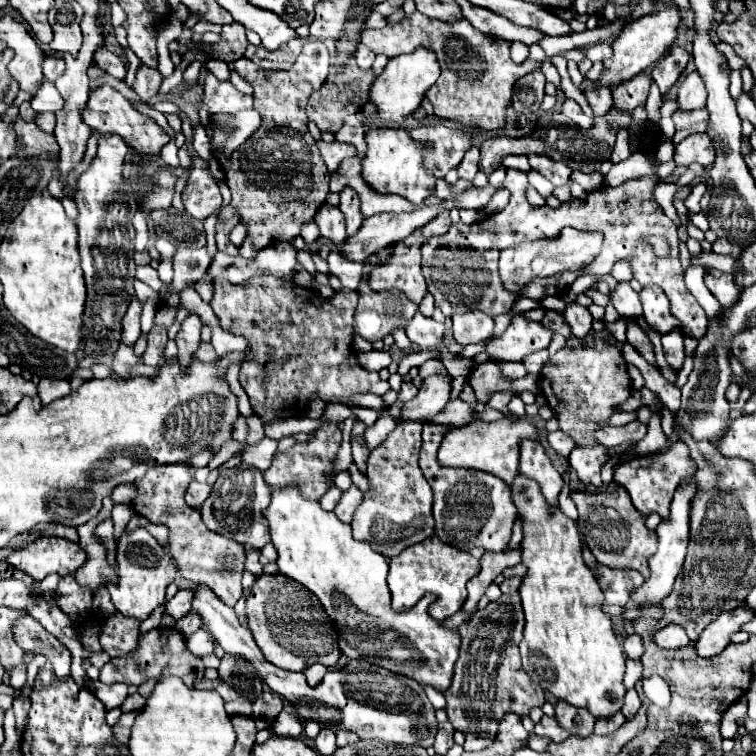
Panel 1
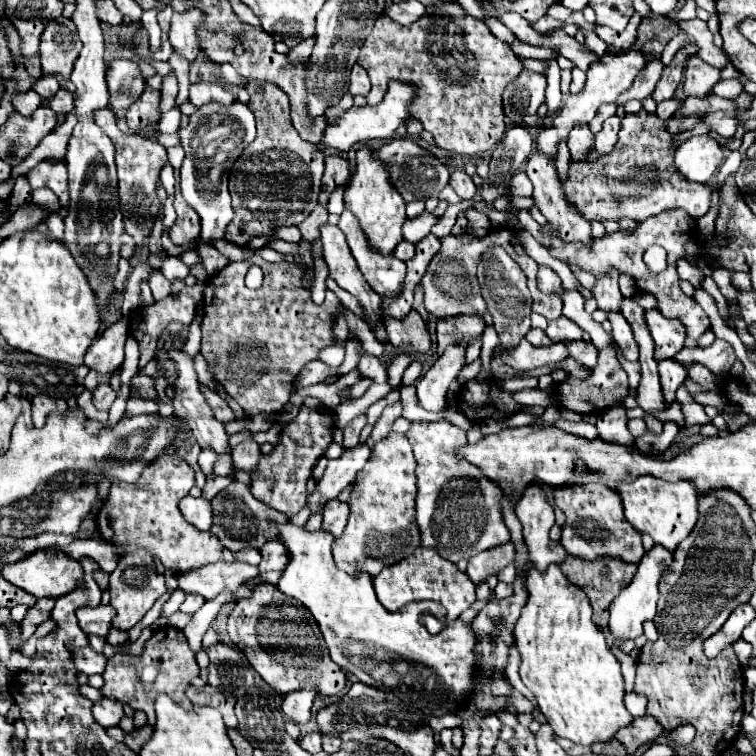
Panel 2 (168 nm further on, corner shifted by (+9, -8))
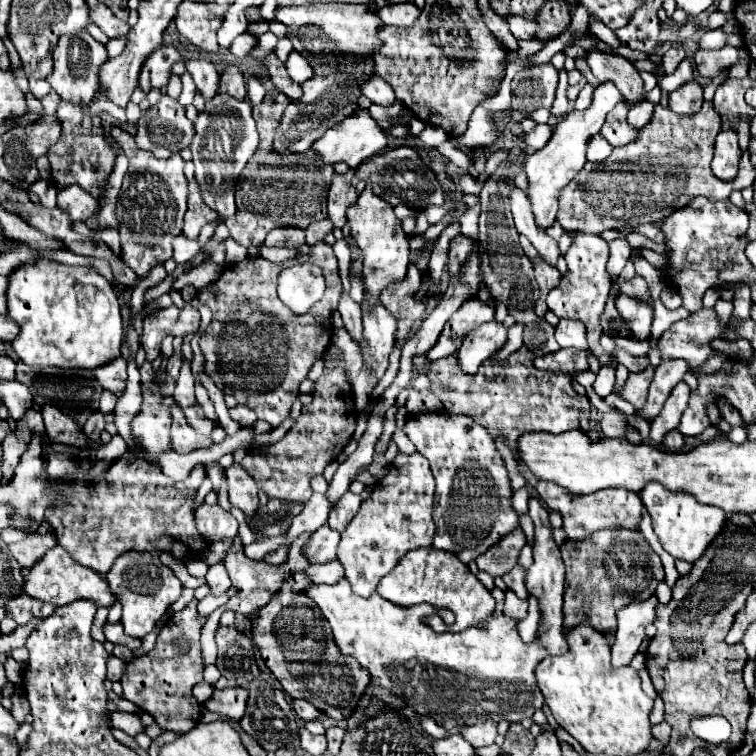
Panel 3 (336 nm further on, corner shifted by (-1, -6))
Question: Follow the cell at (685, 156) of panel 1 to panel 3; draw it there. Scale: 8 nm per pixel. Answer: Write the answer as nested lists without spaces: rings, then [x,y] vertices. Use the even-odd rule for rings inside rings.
[[[724,130],[716,136],[714,142],[714,158],[712,158],[712,172],[720,180],[734,180],[738,174],[738,136],[734,130]]]

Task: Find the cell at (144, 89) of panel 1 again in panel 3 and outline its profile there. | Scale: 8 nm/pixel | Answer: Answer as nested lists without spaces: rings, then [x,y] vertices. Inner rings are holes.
[[[162,96],[162,100],[148,108],[138,120],[136,144],[144,150],[152,150],[154,156],[172,156],[180,152],[194,138],[194,126],[184,116],[184,108],[178,100]]]

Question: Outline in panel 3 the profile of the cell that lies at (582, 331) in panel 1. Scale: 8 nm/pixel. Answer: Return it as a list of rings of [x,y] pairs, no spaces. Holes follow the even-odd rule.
[[[562,318],[556,326],[556,342],[562,348],[578,348],[578,350],[588,350],[586,342],[586,328],[578,320]]]

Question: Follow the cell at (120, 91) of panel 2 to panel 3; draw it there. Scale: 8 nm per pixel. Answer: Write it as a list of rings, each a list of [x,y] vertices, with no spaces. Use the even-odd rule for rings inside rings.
[[[162,46],[160,50],[152,52],[150,58],[146,58],[146,64],[142,64],[138,88],[148,94],[152,88],[166,86],[168,76],[172,72],[172,64],[178,60],[184,60],[184,56],[174,46]]]

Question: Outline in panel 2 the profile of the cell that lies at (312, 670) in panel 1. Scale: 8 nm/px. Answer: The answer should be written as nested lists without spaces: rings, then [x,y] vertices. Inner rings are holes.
[[[300,690],[300,692],[290,692],[282,700],[282,712],[292,718],[298,724],[304,724],[312,716],[312,704],[314,704],[316,694],[312,690]]]

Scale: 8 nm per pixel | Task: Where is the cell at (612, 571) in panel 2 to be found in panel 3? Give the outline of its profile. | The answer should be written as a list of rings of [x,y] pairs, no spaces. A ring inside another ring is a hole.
[[[598,530],[590,538],[574,542],[566,540],[562,546],[562,560],[566,564],[564,586],[564,626],[570,628],[582,622],[582,612],[590,616],[590,624],[614,634],[616,610],[632,600],[644,600],[656,592],[664,568],[660,556],[650,548],[640,532],[630,530]]]

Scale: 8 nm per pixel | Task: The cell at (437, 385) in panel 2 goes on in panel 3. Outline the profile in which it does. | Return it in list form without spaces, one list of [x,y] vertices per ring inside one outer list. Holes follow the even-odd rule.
[[[494,320],[478,326],[478,330],[472,330],[464,338],[462,346],[456,350],[458,368],[464,374],[474,374],[474,370],[478,370],[480,364],[488,360],[504,344],[506,344],[506,328],[502,324]]]

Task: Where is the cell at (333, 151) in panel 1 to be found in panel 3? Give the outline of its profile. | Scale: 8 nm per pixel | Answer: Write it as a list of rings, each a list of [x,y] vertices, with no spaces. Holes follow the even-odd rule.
[[[334,174],[328,190],[328,218],[336,228],[342,228],[346,224],[346,208],[354,204],[356,198],[358,192],[350,182],[346,182],[344,174]]]

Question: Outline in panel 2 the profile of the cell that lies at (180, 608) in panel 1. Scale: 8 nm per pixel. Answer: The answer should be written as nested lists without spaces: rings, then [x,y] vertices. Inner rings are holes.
[[[188,594],[186,596],[186,600],[182,602],[182,606],[180,606],[180,610],[182,612],[186,612],[186,614],[194,614],[202,604],[206,602],[206,598],[204,596],[200,596],[200,594]]]

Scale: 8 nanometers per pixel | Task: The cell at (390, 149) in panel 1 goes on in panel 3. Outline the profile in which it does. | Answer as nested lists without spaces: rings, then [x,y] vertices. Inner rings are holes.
[[[370,184],[362,190],[356,204],[348,210],[348,220],[352,228],[352,238],[356,248],[360,250],[360,258],[364,262],[364,284],[366,290],[372,292],[374,300],[388,284],[400,282],[406,276],[406,268],[410,264],[410,236],[402,230],[402,222],[396,218],[394,208],[380,196],[370,190]]]

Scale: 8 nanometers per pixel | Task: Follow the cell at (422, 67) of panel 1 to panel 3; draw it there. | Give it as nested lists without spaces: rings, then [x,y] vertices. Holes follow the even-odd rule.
[[[362,108],[362,110],[356,110],[352,116],[346,116],[344,120],[330,126],[330,130],[326,130],[326,134],[322,138],[318,138],[318,142],[314,142],[314,150],[318,154],[322,154],[324,162],[328,162],[328,164],[336,164],[336,162],[344,160],[350,168],[356,168],[360,162],[368,160],[370,156],[384,152],[388,148],[388,138],[390,138],[390,132],[384,130],[368,114],[368,110]]]

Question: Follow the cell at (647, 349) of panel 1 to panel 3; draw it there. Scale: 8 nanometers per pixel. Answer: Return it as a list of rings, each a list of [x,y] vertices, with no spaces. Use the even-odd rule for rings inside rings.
[[[624,294],[616,298],[616,308],[622,314],[622,318],[626,318],[626,324],[630,326],[630,340],[632,342],[648,340],[650,324],[652,324],[652,308]]]

